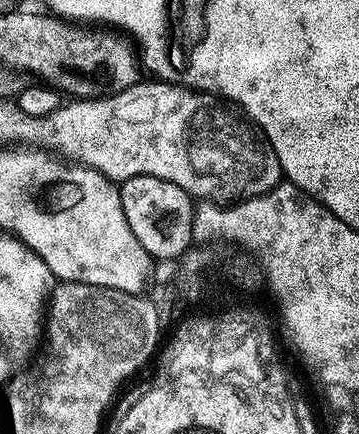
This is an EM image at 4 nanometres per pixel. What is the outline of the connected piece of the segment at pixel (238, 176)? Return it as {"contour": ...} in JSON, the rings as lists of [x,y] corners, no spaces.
{"contour":[[[138,82],[119,94],[103,96],[99,100],[66,103],[51,116],[37,120],[34,132],[26,133],[26,141],[87,168],[99,170],[114,182],[124,182],[136,176],[154,176],[205,202],[250,200],[282,183],[283,173],[279,158],[275,158],[275,150],[236,107],[178,84],[152,83]]]}

